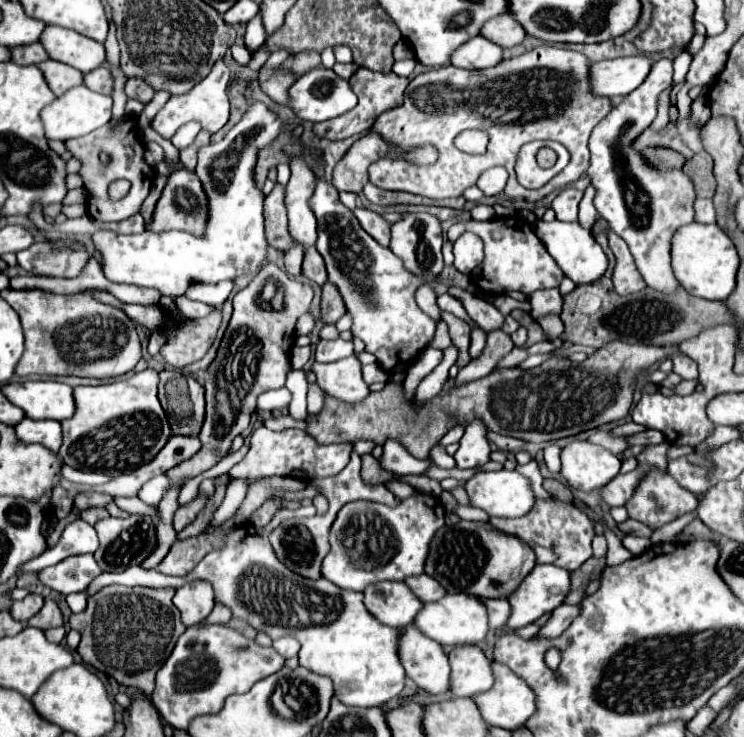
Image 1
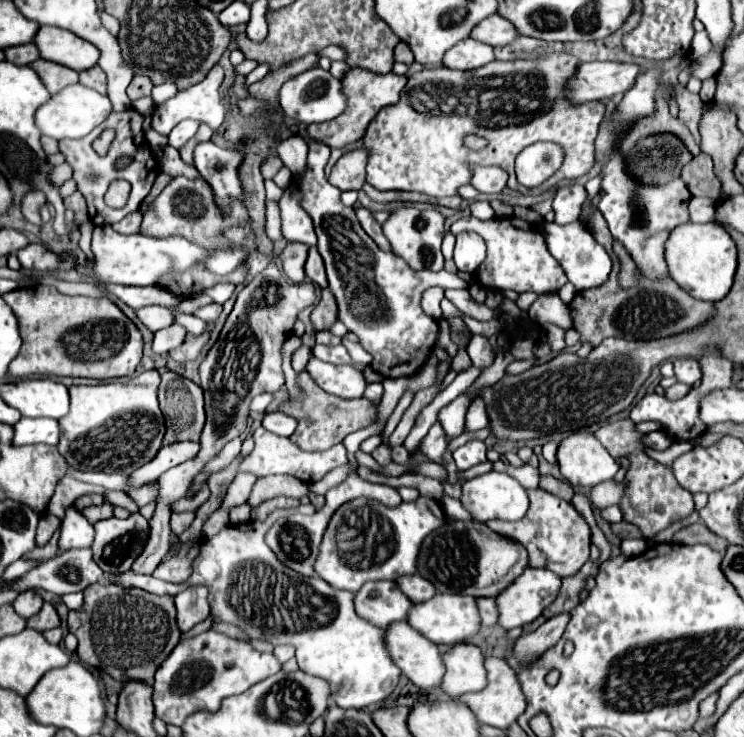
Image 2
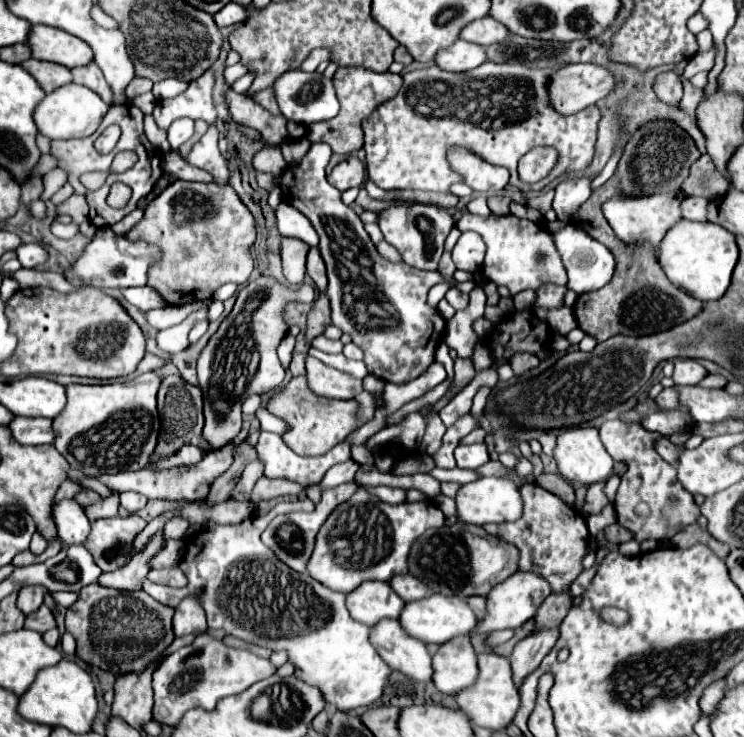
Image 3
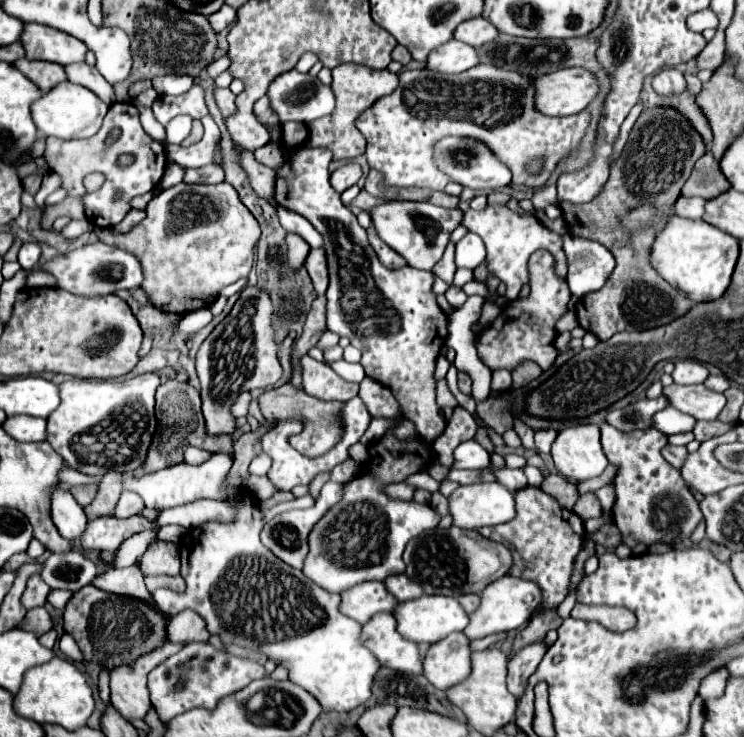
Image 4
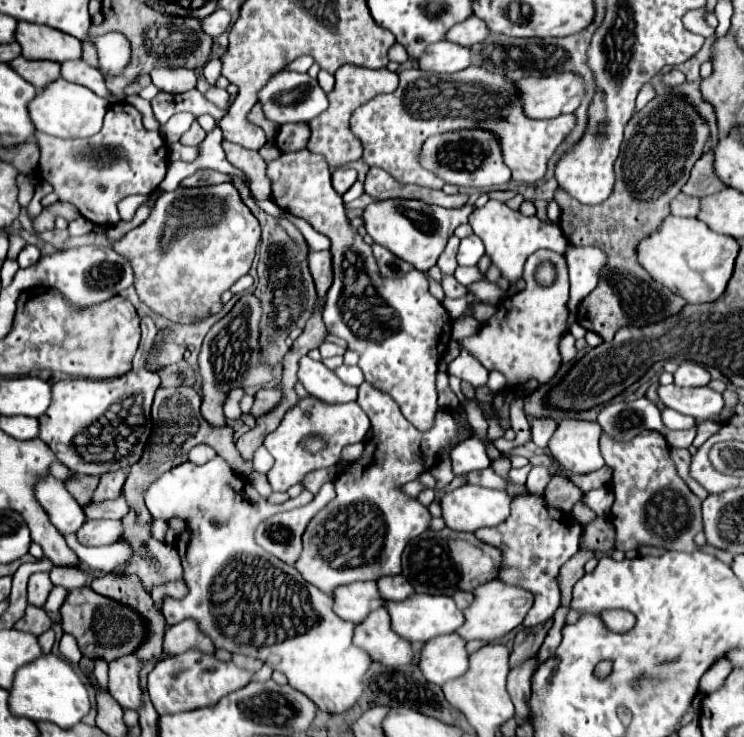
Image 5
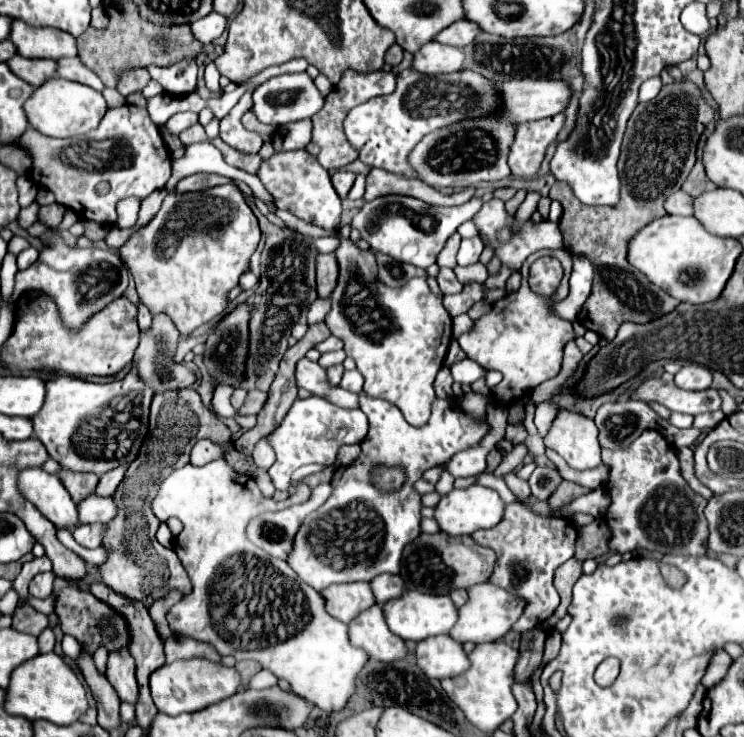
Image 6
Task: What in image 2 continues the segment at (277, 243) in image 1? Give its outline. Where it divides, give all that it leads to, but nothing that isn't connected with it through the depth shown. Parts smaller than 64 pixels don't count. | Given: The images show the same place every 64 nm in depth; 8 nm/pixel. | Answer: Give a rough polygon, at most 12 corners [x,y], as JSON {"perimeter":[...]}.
{"perimeter":[[276,202],[266,204],[266,234],[282,240],[280,214]]}

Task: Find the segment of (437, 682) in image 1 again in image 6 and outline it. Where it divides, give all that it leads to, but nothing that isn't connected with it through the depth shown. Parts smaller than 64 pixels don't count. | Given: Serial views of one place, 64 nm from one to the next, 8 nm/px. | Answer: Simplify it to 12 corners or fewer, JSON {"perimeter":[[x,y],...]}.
{"perimeter":[[378,604],[348,622],[352,646],[374,660],[406,656]]}

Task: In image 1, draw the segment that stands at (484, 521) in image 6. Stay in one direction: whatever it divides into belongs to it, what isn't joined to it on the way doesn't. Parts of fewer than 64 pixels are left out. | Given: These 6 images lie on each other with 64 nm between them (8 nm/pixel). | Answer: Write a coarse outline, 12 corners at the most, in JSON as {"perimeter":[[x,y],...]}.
{"perimeter":[[505,468],[464,484],[488,516],[520,518],[534,506],[524,476]]}

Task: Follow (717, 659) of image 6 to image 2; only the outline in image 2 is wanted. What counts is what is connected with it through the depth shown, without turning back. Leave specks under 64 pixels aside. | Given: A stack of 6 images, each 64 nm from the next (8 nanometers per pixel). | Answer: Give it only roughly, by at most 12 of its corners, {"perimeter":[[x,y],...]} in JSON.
{"perimeter":[[718,692],[700,702],[700,718],[712,716]]}

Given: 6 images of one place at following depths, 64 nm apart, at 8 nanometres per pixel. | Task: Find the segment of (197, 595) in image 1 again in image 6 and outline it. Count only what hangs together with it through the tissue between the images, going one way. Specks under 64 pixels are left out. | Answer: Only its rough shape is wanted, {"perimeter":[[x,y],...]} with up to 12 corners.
{"perimeter":[[182,634],[164,642],[168,664],[190,658],[220,662],[220,654],[206,642]]}

